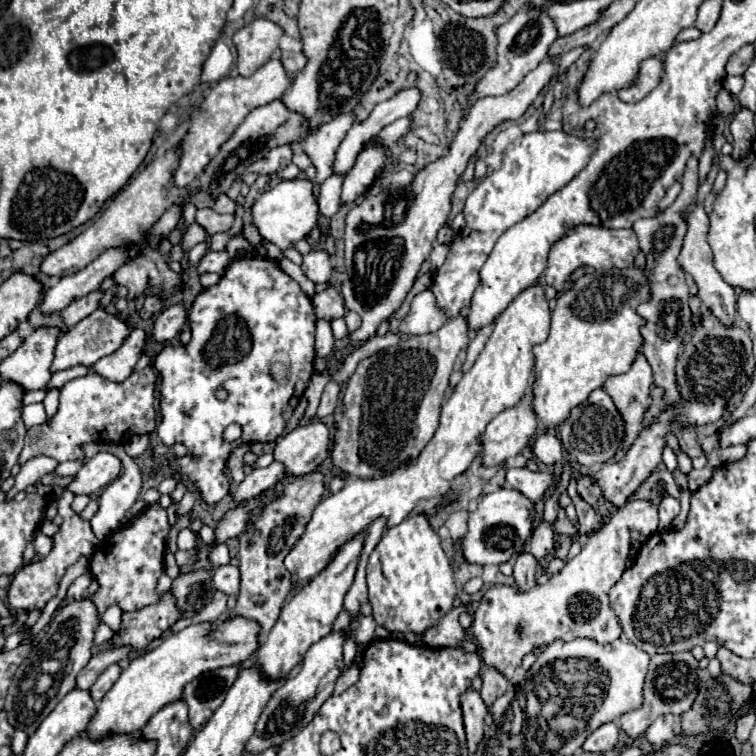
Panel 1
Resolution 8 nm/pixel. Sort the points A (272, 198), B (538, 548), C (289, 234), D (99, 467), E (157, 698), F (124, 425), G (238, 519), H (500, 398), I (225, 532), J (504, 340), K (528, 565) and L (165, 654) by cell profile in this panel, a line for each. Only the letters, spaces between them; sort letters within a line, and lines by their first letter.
A C
B
D
E L
F
G I
H J
K

